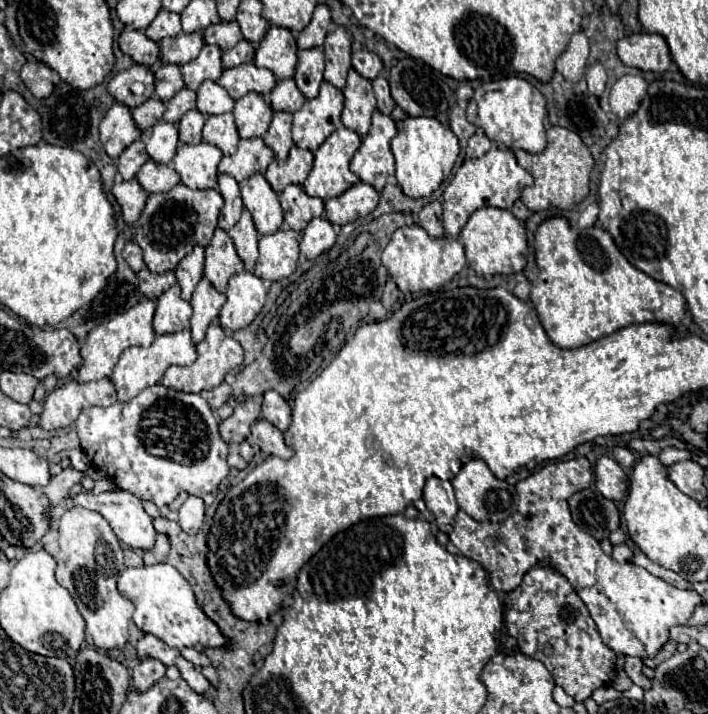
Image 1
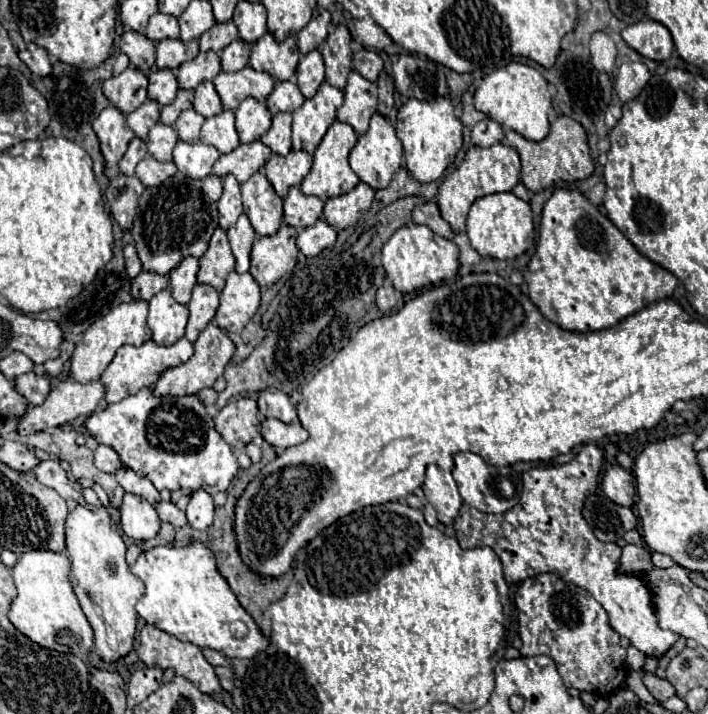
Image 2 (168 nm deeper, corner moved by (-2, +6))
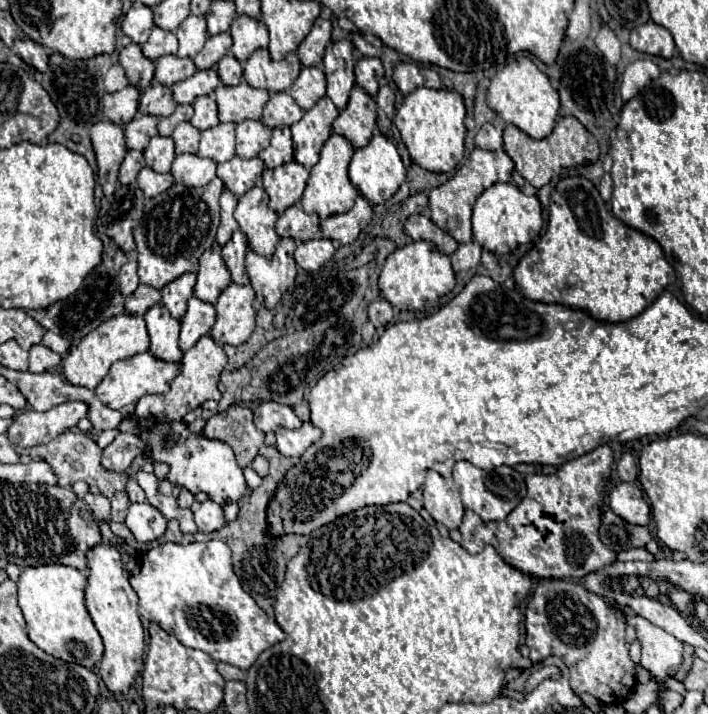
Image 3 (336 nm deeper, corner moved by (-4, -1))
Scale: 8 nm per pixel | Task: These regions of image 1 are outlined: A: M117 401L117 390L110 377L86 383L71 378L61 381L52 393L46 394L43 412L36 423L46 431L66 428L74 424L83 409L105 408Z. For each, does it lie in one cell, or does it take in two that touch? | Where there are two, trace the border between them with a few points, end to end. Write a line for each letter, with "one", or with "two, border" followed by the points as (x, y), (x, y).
A: one

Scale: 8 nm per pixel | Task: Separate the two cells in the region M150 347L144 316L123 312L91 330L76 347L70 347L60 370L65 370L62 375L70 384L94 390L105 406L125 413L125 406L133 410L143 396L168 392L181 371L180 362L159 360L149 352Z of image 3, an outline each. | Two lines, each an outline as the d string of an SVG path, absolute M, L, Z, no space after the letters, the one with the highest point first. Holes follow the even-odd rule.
M123 312L123 314L109 318L95 330L91 330L90 334L82 338L76 347L70 347L68 353L63 356L60 370L65 370L62 375L70 384L94 390L107 376L113 363L134 356L134 354L147 352L150 347L150 336L144 316Z
M149 351L134 354L113 363L107 376L94 388L94 393L105 406L125 413L127 412L125 406L129 406L129 411L133 410L143 396L168 392L171 382L179 376L180 371L180 362L159 360Z

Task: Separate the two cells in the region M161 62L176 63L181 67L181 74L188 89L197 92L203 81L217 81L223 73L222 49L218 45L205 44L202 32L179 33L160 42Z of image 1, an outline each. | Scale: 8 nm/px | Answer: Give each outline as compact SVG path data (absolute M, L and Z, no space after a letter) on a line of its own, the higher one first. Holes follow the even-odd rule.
M202 32L179 33L175 37L167 37L160 42L161 62L176 63L179 66L199 56L205 41Z
M205 44L199 56L180 65L181 74L188 89L197 92L203 81L217 81L223 73L222 49L218 45Z

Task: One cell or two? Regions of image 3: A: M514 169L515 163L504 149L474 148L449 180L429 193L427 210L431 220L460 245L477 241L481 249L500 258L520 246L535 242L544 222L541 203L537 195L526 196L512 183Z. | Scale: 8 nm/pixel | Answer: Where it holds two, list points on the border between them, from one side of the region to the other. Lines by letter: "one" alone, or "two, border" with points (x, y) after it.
A: two, border (511, 181), (493, 183), (474, 201), (471, 208), (471, 235), (474, 240)

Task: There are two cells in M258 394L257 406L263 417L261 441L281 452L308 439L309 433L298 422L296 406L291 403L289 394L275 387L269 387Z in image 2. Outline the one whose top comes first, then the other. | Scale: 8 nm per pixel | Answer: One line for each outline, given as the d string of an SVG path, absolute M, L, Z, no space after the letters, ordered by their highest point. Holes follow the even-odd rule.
M269 387L258 394L257 406L261 417L279 419L288 424L298 422L296 406L291 403L289 394L275 387Z
M263 418L260 428L260 439L271 444L276 451L283 451L297 446L309 437L309 433L300 422L283 423L275 418Z

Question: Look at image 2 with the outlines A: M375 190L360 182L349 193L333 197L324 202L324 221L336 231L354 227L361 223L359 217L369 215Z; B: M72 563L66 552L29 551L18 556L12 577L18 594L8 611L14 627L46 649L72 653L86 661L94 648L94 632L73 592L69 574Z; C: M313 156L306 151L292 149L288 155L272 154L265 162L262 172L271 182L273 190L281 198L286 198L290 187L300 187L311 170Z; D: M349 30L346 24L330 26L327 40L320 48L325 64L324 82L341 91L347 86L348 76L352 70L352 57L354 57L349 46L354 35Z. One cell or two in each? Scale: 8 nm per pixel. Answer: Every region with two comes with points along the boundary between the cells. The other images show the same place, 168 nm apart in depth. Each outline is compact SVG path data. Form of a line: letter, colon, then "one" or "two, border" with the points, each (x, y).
A: one
B: one
C: one
D: one

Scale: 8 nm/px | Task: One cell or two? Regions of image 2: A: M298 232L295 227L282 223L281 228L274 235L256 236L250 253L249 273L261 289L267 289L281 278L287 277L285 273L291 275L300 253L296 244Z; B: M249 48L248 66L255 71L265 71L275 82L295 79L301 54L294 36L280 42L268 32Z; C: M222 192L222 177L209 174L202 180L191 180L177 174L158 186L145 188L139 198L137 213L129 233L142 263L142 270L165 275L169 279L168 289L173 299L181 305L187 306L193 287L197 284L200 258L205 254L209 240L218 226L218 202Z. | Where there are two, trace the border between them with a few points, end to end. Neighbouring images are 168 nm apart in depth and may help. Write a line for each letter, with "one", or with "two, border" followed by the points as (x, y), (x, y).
A: one
B: one
C: two, border (199, 259), (193, 256), (183, 258), (166, 276)

